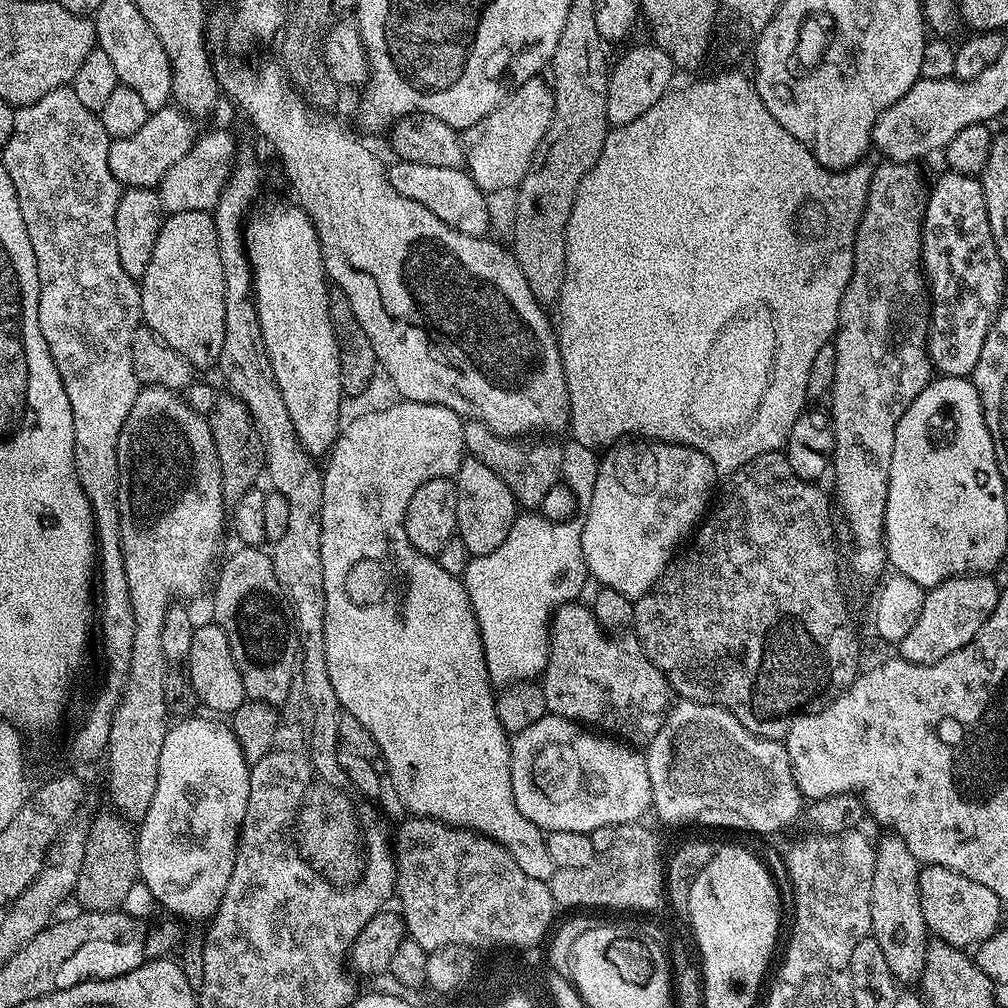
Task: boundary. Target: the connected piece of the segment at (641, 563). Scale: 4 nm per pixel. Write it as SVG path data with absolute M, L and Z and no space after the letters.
M625 438L611 445L603 453L600 469L598 470L598 482L594 482L594 494L586 501L588 513L585 514L584 520L582 519L582 554L584 555L584 565L588 567L589 577L596 579L601 588L614 590L620 596L625 596L627 600L633 602L639 600L641 596L644 596L652 589L656 579L668 567L674 553L681 547L680 539L683 538L684 532L690 531L689 533L691 533L701 523L702 517L709 511L710 501L713 499L714 489L717 484L718 473L715 466L710 462L710 458L706 458L706 454L702 454L693 448L687 448L681 444L667 444L661 440L645 440L643 438Z

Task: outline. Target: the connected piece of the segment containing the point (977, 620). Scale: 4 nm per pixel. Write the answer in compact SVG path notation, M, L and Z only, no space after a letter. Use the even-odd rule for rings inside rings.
M969 574L955 576L938 586L927 589L922 602L922 614L918 614L918 622L906 633L898 645L899 659L911 664L933 664L946 654L954 654L954 650L962 650L966 642L982 630L982 622L994 614L994 606L998 606L1000 589L988 574Z

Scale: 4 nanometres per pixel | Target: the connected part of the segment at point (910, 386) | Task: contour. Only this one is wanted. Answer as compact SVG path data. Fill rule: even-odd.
M880 162L880 165L875 165L872 173L872 181L868 187L868 197L864 203L864 212L860 216L860 224L856 227L856 246L854 248L854 266L850 274L850 282L846 286L846 290L842 294L842 302L840 303L840 313L838 314L838 322L836 323L836 335L834 343L836 346L836 357L834 358L834 382L830 393L830 401L832 400L832 408L830 407L830 419L832 429L836 435L836 450L830 465L831 471L836 471L836 496L834 492L834 500L840 503L840 512L844 515L844 520L848 523L848 532L852 535L852 564L856 567L856 576L860 580L876 580L879 581L886 572L886 557L884 555L884 518L886 516L886 494L888 493L888 471L890 470L890 454L894 454L894 430L898 426L898 418L902 418L902 414L906 414L906 410L910 406L910 402L914 402L914 398L918 398L918 394L922 394L924 387L928 385L934 378L934 369L932 367L932 359L928 357L928 322L930 319L930 293L928 285L924 278L924 269L920 263L920 226L924 214L924 206L926 203L926 184L924 188L924 180L920 177L920 172L915 163L897 164L895 162Z

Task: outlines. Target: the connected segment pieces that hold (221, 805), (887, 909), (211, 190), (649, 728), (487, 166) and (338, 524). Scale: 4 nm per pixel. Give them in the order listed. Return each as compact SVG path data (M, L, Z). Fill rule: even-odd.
M184 720L169 727L162 742L162 758L158 758L158 790L154 790L154 802L150 802L146 818L139 821L136 837L139 879L150 888L157 905L168 911L165 913L176 918L185 916L188 920L204 921L215 916L230 882L230 870L234 870L240 825L246 818L249 802L250 765L227 723Z
M884 834L879 841L875 841L876 861L874 862L874 882L870 886L870 922L872 930L870 935L882 946L882 955L886 962L890 962L890 970L894 978L904 986L912 986L919 981L924 963L926 962L926 950L930 933L926 926L926 918L922 914L922 898L918 890L918 878L920 877L921 863L910 854L910 846L902 842L902 838L895 834Z
M208 132L205 136L203 133L186 154L186 158L182 158L177 165L170 166L170 170L158 185L160 201L165 213L190 210L212 212L237 163L236 140L230 133Z
M579 602L563 604L552 615L548 637L548 661L544 667L542 687L551 715L591 726L601 733L611 734L636 746L643 745L658 734L674 700L674 693L667 678L662 674L662 670L658 670L658 666L654 666L654 662L650 662L635 635L609 635L597 622L591 607L585 607Z
M540 78L527 80L522 86L513 88L486 118L463 129L466 171L481 192L504 192L507 188L515 189L522 182L554 114L552 89L542 81Z
M401 399L400 404L392 404L389 408L380 408L377 412L364 412L352 421L345 423L340 429L336 443L332 445L330 455L323 465L324 485L322 486L322 586L324 587L324 646L326 648L326 670L330 674L330 686L334 686L334 694L338 698L343 711L354 714L370 734L374 734L374 742L378 742L379 759L384 760L388 767L388 776L392 779L392 788L396 796L414 816L428 816L431 820L441 820L443 824L453 824L455 828L468 828L496 840L518 862L518 866L530 878L538 878L545 882L556 873L554 862L550 862L550 850L546 850L548 837L543 828L534 826L522 810L518 810L518 802L514 802L512 789L512 745L510 734L498 722L496 713L496 696L494 685L486 670L486 658L482 650L478 622L474 618L474 610L470 606L470 598L466 594L461 577L446 574L442 570L439 559L424 556L410 542L404 531L404 518L408 515L408 503L414 498L414 490L422 486L422 482L430 482L430 478L455 477L460 463L466 458L464 451L464 420L454 410L441 404L427 404Z

